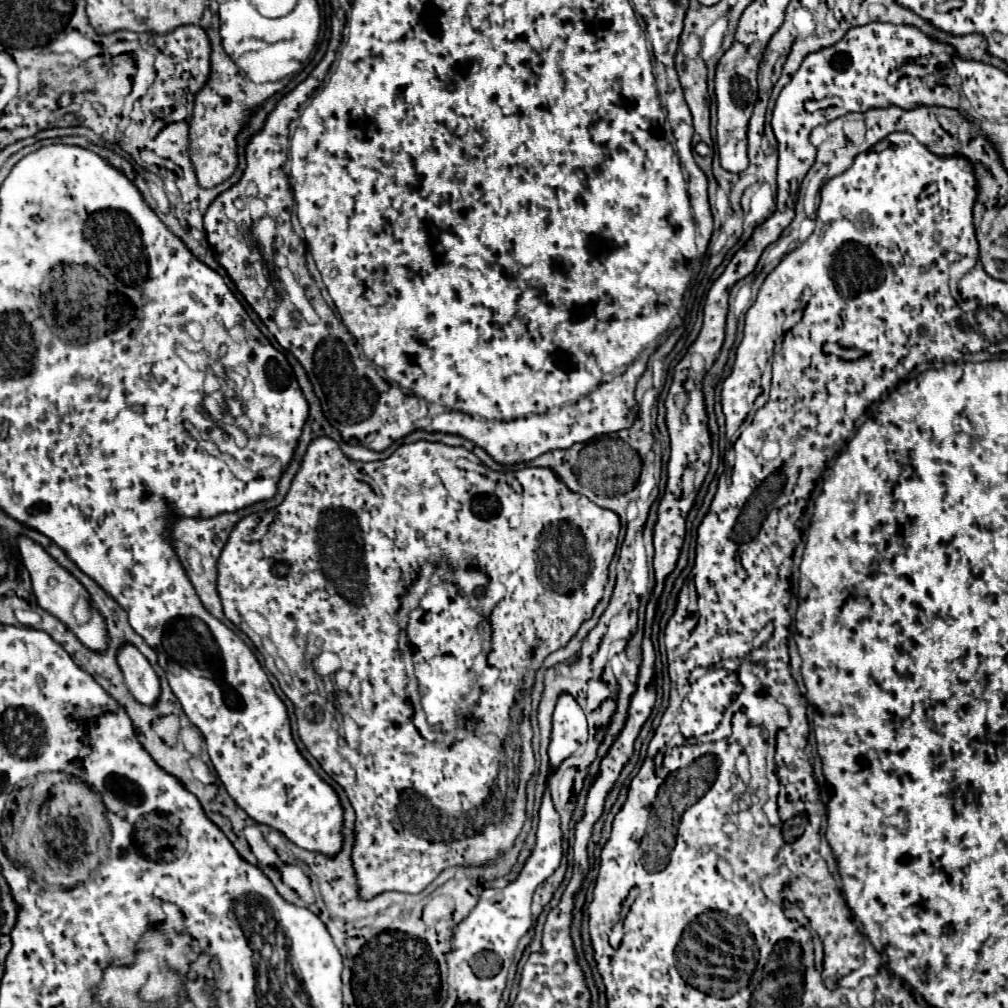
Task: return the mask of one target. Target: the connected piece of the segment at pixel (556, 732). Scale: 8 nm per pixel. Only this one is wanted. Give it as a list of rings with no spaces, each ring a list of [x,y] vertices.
[[[563,694],[553,712],[553,734],[549,744],[551,768],[571,756],[581,742],[587,742],[587,720],[575,698]]]

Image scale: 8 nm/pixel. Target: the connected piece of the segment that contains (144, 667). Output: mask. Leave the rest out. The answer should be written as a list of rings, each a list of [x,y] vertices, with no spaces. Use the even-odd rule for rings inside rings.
[[[125,644],[117,654],[117,662],[123,670],[125,684],[135,700],[153,706],[161,696],[161,684],[147,658],[135,646]]]

